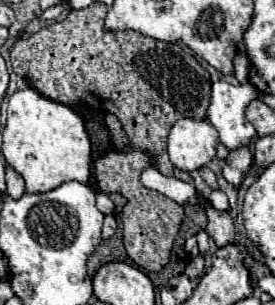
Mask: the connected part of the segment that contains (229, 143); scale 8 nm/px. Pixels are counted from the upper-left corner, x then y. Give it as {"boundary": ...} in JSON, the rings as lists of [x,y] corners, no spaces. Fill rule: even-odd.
{"boundary":[[[227,81],[213,83],[207,119],[219,131],[219,141],[229,151],[245,147],[253,141],[255,127],[245,119],[245,107],[257,97],[257,89],[249,83],[237,87]]]}

